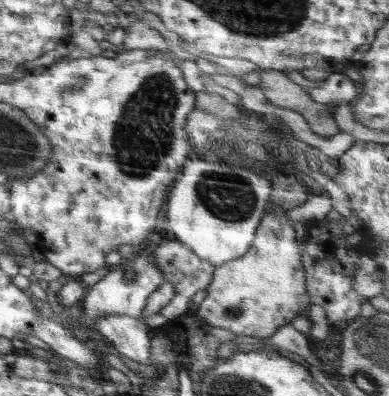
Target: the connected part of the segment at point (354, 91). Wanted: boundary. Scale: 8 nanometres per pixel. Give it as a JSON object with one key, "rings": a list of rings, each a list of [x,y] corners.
{"rings":[[[346,67],[346,74],[348,77],[342,72],[333,72],[328,78],[320,81],[319,87],[308,89],[312,100],[328,104],[330,102],[351,102],[357,98],[360,88],[354,81],[362,82],[362,74],[352,67]]]}

